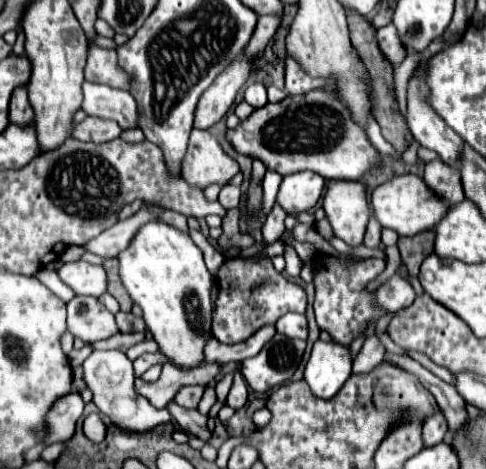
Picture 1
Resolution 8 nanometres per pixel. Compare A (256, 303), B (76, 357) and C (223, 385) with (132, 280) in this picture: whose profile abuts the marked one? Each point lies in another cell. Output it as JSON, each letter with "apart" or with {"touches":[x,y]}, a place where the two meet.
{"A":{"touches":[211,325]},"B":"apart","C":"apart"}

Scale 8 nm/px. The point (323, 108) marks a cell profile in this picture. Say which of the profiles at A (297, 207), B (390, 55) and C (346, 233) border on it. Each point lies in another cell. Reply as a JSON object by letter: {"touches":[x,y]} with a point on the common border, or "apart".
{"A":{"touches":[307,170]},"B":"apart","C":{"touches":[343,179]}}

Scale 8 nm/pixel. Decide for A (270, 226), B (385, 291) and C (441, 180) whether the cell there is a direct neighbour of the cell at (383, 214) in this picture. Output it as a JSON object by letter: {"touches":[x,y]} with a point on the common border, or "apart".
{"A":"apart","B":"apart","C":{"touches":[433,191]}}

